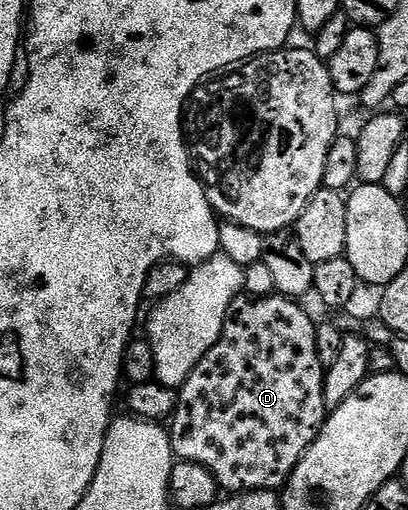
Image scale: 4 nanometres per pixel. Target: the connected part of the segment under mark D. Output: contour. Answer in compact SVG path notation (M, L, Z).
M276 292L267 298L252 298L250 296L236 298L227 309L225 324L221 328L221 336L217 340L217 344L213 344L213 348L209 348L209 352L200 360L197 368L193 368L193 372L189 372L189 380L185 380L185 384L178 387L179 403L169 419L171 447L176 459L184 462L196 462L209 468L209 472L217 480L220 491L223 492L278 491L286 483L288 476L295 471L295 466L303 459L304 452L315 443L315 437L319 435L319 428L329 413L323 391L325 368L317 356L316 325L316 322L305 316L305 312L299 307L299 303L294 297L283 297Z

